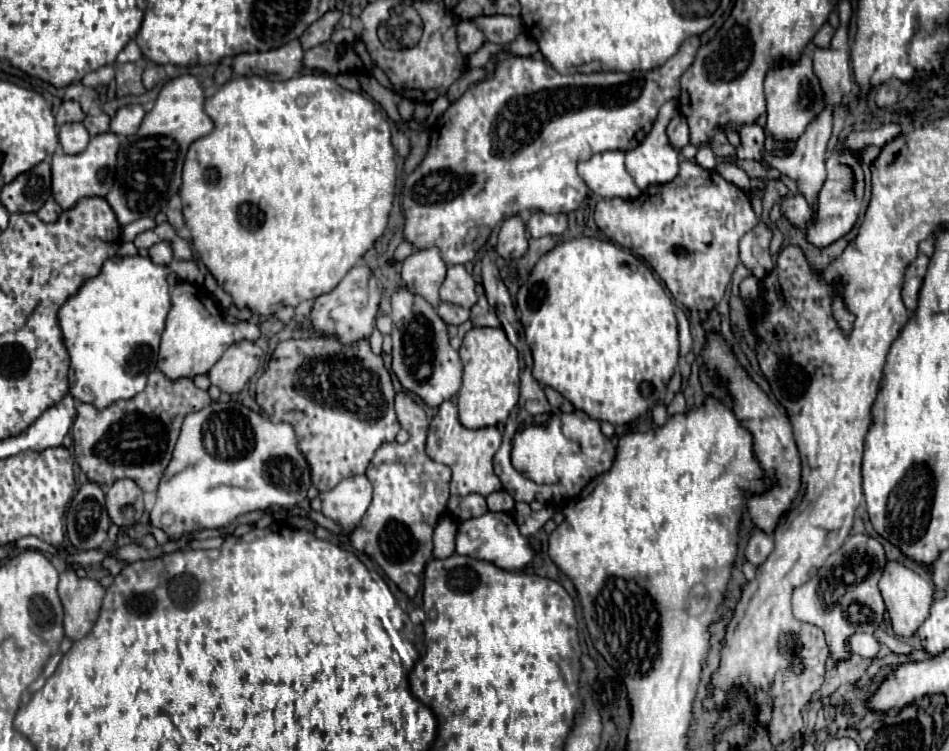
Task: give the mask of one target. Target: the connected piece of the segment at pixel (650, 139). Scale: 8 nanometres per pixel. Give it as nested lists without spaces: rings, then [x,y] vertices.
[[[676,101],[662,105],[652,131],[636,149],[626,153],[626,171],[642,191],[648,185],[668,183],[678,175],[678,151],[672,149],[666,137],[668,119],[676,113]]]

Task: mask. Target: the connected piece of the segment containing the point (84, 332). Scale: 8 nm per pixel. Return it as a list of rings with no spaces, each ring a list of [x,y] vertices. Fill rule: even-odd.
[[[112,257],[96,277],[86,279],[76,295],[68,297],[58,311],[58,327],[66,351],[70,355],[70,395],[82,403],[92,403],[104,409],[118,399],[130,399],[146,387],[148,373],[156,369],[160,337],[164,331],[166,315],[170,311],[170,295],[166,283],[168,267],[154,265],[148,257]]]

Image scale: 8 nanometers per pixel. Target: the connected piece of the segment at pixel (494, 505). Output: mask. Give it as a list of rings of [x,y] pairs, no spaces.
[[[504,489],[488,495],[486,501],[488,501],[488,509],[494,511],[494,513],[496,513],[496,511],[498,511],[498,513],[508,513],[508,511],[514,507],[514,499],[512,499]]]

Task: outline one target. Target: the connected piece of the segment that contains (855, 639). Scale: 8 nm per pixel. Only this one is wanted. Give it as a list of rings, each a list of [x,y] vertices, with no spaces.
[[[854,633],[848,639],[848,651],[852,655],[860,655],[866,659],[872,659],[880,649],[880,643],[870,633]]]

